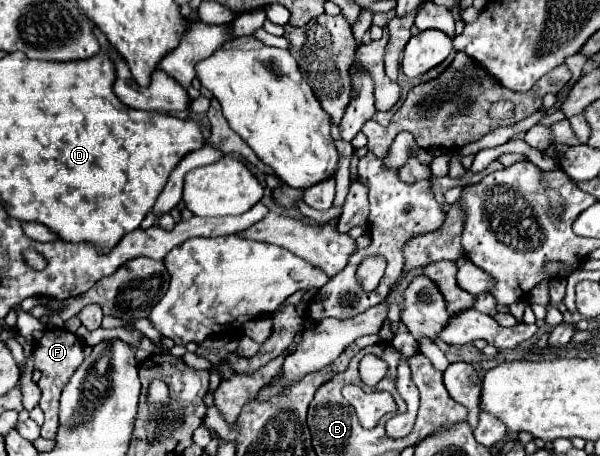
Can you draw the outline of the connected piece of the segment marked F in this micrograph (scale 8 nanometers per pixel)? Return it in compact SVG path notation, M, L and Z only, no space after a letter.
M49 327L41 339L35 341L35 351L33 351L33 369L41 371L41 379L39 379L39 389L41 389L41 399L39 399L39 407L45 413L45 423L41 427L41 437L45 439L53 439L59 427L57 421L57 401L61 395L61 389L67 385L69 377L75 373L75 369L81 365L83 361L83 341L73 335L67 329L55 329Z

